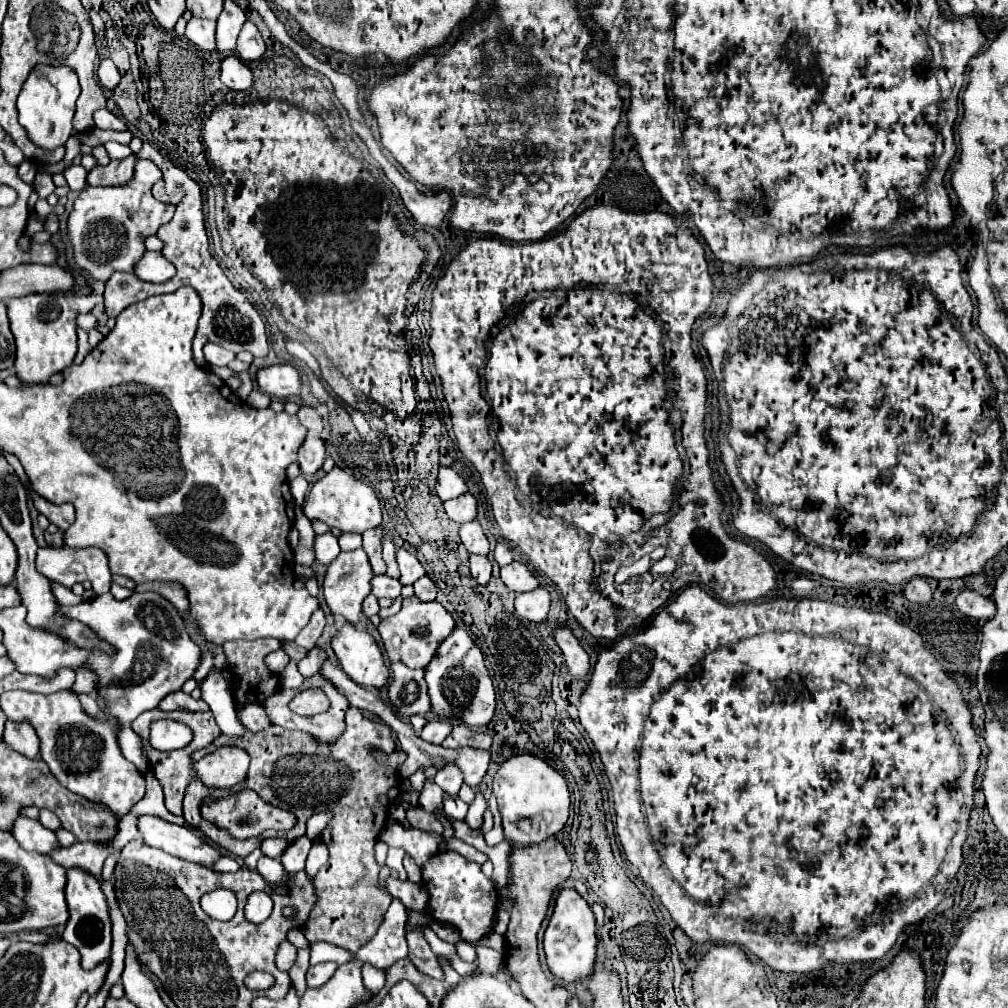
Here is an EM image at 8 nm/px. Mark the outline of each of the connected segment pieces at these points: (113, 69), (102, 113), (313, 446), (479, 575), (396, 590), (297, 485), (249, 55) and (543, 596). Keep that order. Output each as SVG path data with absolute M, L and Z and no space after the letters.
M103 60L99 64L97 72L99 72L99 82L109 90L113 90L121 82L121 74L119 74L117 66L113 64L113 60Z
M101 108L95 112L95 126L101 130L127 130L125 122L121 118L117 118L115 114L111 114L107 108Z
M307 436L299 448L299 466L305 476L315 474L325 460L325 442L321 438Z
M471 556L469 558L469 566L471 566L471 574L479 584L487 584L491 578L491 562L487 560L487 556Z
M375 576L373 578L373 594L377 598L397 598L401 594L401 582L393 580L389 576Z
M303 474L297 476L295 480L289 482L289 486L291 486L291 494L293 494L293 498L295 498L295 504L301 506L301 504L303 504L303 498L305 498L305 494L307 494L307 488L309 488L305 476L303 476Z
M245 22L239 40L237 40L237 54L241 56L241 60L245 62L253 62L259 60L265 54L267 46L257 30L257 26L253 22Z
M535 588L531 592L517 594L515 598L517 614L529 622L543 622L547 618L549 604L551 604L551 598L545 588Z

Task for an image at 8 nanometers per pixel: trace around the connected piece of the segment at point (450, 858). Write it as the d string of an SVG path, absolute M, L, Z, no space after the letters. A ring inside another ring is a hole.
M437 852L423 864L421 874L423 886L429 894L427 912L433 920L451 924L467 942L477 942L493 930L499 892L495 890L495 884L481 872L479 864L465 860L457 852Z

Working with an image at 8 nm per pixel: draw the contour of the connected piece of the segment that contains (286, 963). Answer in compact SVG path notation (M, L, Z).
M283 940L283 942L279 944L277 956L275 956L277 968L283 970L283 972L287 972L287 970L293 966L293 962L295 962L295 952L297 952L297 948L293 944L289 944L287 940Z

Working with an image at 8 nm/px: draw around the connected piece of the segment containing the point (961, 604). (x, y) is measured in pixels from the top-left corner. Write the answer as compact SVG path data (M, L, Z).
M963 590L957 598L955 598L955 604L957 604L957 610L969 618L975 618L975 620L987 620L987 618L993 618L995 616L995 604L973 592L973 590Z

